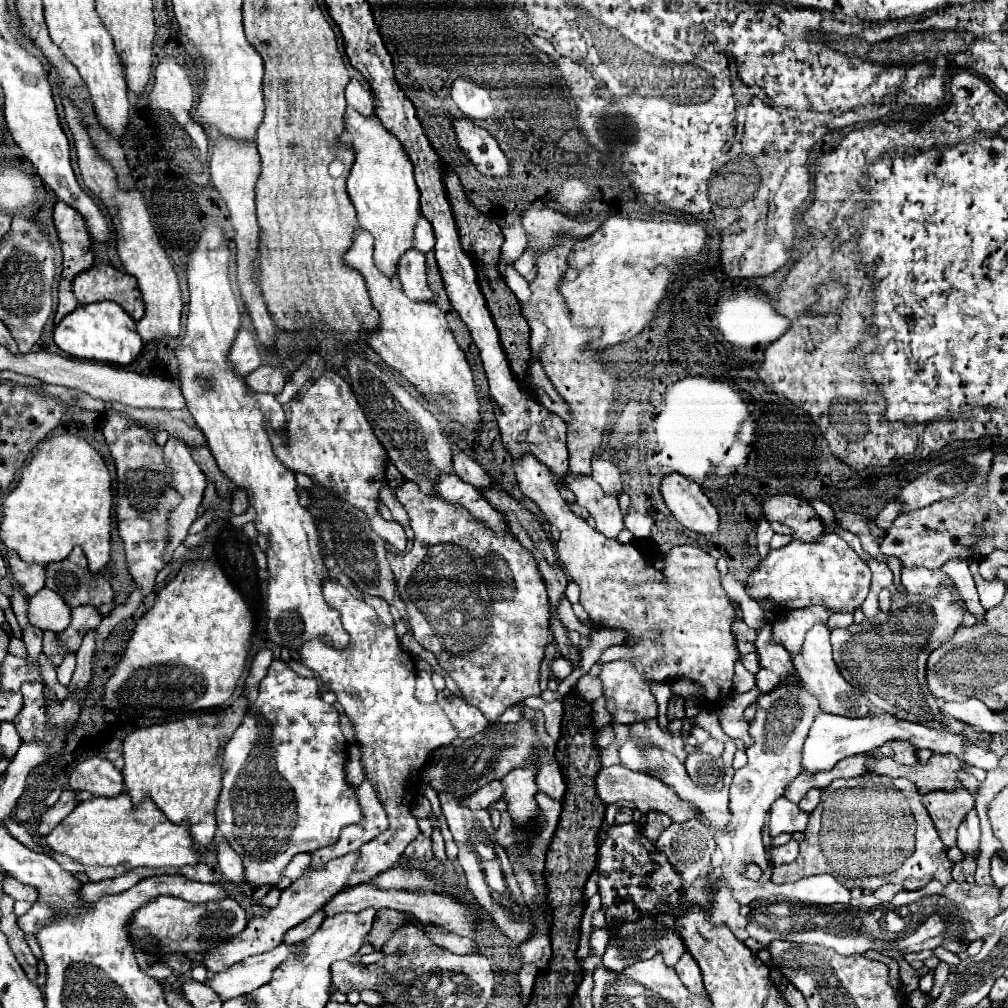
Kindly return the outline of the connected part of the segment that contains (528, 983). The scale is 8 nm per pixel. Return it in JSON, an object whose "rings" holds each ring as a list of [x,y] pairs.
{"rings":[[[524,965],[518,973],[518,979],[520,979],[520,987],[522,987],[522,999],[524,999],[524,1005],[528,1005],[528,999],[530,999],[530,993],[532,993],[532,985],[534,985],[534,979],[536,979],[538,971],[534,965]]]}

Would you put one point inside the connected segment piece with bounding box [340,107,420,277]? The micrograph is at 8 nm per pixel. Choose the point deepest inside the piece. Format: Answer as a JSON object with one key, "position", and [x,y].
{"position":[381,185]}

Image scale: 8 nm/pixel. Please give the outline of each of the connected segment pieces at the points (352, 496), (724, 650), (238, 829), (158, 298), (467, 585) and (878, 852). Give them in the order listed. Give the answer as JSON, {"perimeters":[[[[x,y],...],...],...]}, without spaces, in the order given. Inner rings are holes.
{"perimeters":[[[[334,371],[324,373],[316,379],[300,397],[294,397],[290,403],[292,415],[286,427],[286,443],[278,433],[270,433],[276,457],[292,473],[304,473],[322,485],[326,491],[334,493],[344,503],[350,503],[356,509],[362,509],[368,515],[370,527],[392,547],[402,551],[408,539],[400,525],[386,521],[378,511],[378,495],[382,481],[386,479],[388,455],[380,441],[376,439],[370,423],[364,417],[362,407],[358,405],[350,385]]],[[[532,455],[514,461],[520,489],[530,497],[550,525],[560,529],[556,553],[564,573],[580,587],[580,605],[590,621],[604,629],[626,631],[624,645],[632,655],[604,663],[600,671],[602,695],[616,703],[612,721],[632,725],[655,718],[658,706],[650,683],[690,679],[702,687],[706,699],[724,699],[732,693],[734,677],[734,607],[722,591],[716,559],[692,545],[678,545],[662,559],[648,561],[634,545],[606,539],[576,517],[560,497],[554,475]]],[[[276,659],[272,661],[268,675],[264,677],[262,685],[260,685],[260,695],[256,699],[256,703],[246,711],[242,725],[234,731],[232,739],[228,741],[226,749],[224,749],[224,777],[222,777],[222,791],[218,797],[218,805],[216,805],[216,819],[218,819],[218,831],[224,835],[224,839],[228,839],[228,843],[232,843],[234,849],[242,849],[242,859],[244,859],[244,869],[246,869],[246,879],[254,885],[254,887],[264,887],[264,885],[272,885],[280,879],[284,867],[290,863],[290,859],[298,853],[310,853],[316,851],[320,847],[332,845],[338,841],[338,835],[342,831],[344,825],[350,823],[358,823],[362,819],[362,809],[358,805],[358,797],[356,791],[348,785],[346,781],[346,773],[344,773],[344,763],[346,763],[346,739],[340,731],[340,721],[338,721],[338,711],[324,703],[318,695],[318,683],[316,679],[302,679],[298,677],[284,661]]],[[[62,97],[64,109],[66,109],[66,121],[68,127],[74,135],[74,143],[76,143],[76,151],[78,151],[78,165],[80,165],[80,173],[84,179],[84,185],[106,205],[110,219],[114,223],[114,237],[116,237],[116,249],[118,249],[118,257],[124,265],[124,271],[132,277],[138,279],[138,287],[140,293],[144,297],[146,303],[146,315],[138,321],[138,333],[144,341],[144,347],[150,347],[152,343],[164,339],[164,337],[178,337],[180,333],[180,311],[182,311],[182,297],[180,297],[180,287],[178,287],[178,279],[176,279],[176,271],[166,255],[166,251],[162,249],[158,235],[152,227],[150,221],[150,213],[146,209],[144,197],[138,189],[132,191],[122,191],[116,183],[116,173],[112,171],[112,167],[96,153],[86,129],[80,123],[80,113],[76,111],[76,107],[72,103],[68,103],[66,97]]],[[[404,481],[396,491],[396,497],[398,501],[404,505],[408,517],[410,517],[410,527],[414,531],[414,541],[410,543],[410,549],[404,551],[404,553],[398,553],[398,551],[392,551],[388,553],[388,561],[390,561],[390,567],[392,567],[392,573],[394,573],[394,579],[396,579],[396,585],[398,585],[398,591],[400,591],[400,597],[406,605],[406,611],[408,611],[408,621],[410,621],[410,627],[412,627],[412,633],[416,637],[416,641],[426,649],[426,651],[432,651],[440,663],[440,667],[456,681],[462,697],[466,703],[478,707],[484,717],[490,721],[490,723],[496,723],[498,717],[512,705],[518,705],[522,703],[526,697],[530,695],[540,695],[540,685],[538,685],[538,671],[540,671],[540,661],[544,657],[544,649],[546,645],[550,645],[554,641],[552,633],[550,633],[550,603],[548,603],[548,595],[546,595],[546,587],[544,587],[544,581],[542,581],[542,575],[536,567],[536,561],[532,557],[530,551],[526,551],[516,539],[512,537],[496,537],[490,529],[486,529],[480,521],[476,521],[468,511],[464,511],[464,507],[456,505],[456,503],[450,503],[446,499],[440,499],[440,497],[426,497],[416,483],[408,483]]],[[[868,773],[854,779],[836,779],[832,785],[828,785],[822,791],[822,799],[818,807],[812,811],[810,825],[804,833],[806,833],[806,841],[800,843],[798,859],[786,865],[778,865],[772,875],[774,883],[794,883],[802,877],[828,873],[834,879],[838,879],[846,889],[860,887],[860,889],[876,891],[886,883],[900,883],[906,891],[910,889],[914,891],[934,879],[940,883],[952,881],[950,871],[954,863],[946,857],[946,847],[940,841],[934,823],[920,801],[916,787],[908,779],[890,779],[876,773]],[[836,847],[840,847],[840,871],[836,871],[836,863],[828,859],[828,851],[836,851]],[[852,855],[856,855],[856,863],[852,863]],[[848,863],[852,863],[856,871],[852,871]]]]}

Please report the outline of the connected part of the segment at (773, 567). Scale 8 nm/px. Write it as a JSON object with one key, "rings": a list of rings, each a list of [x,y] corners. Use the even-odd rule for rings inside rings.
{"rings":[[[824,533],[816,543],[800,543],[800,541],[790,541],[786,547],[770,551],[758,567],[748,575],[746,579],[746,595],[754,601],[772,601],[776,609],[800,609],[808,605],[824,605],[830,611],[836,613],[854,613],[866,599],[870,591],[870,579],[872,571],[870,567],[854,553],[854,549],[848,547],[848,543],[836,535],[836,533]]]}

